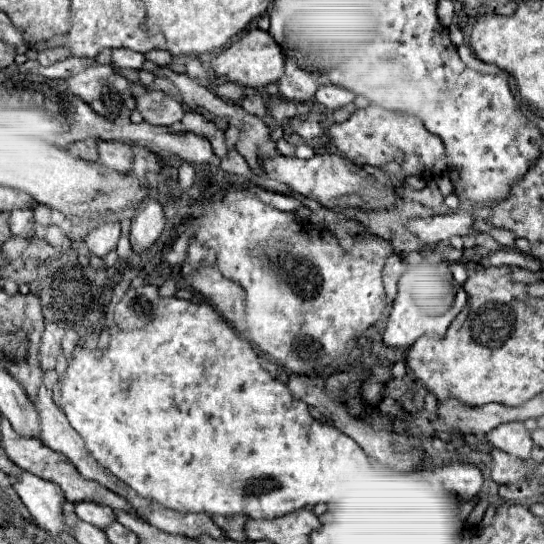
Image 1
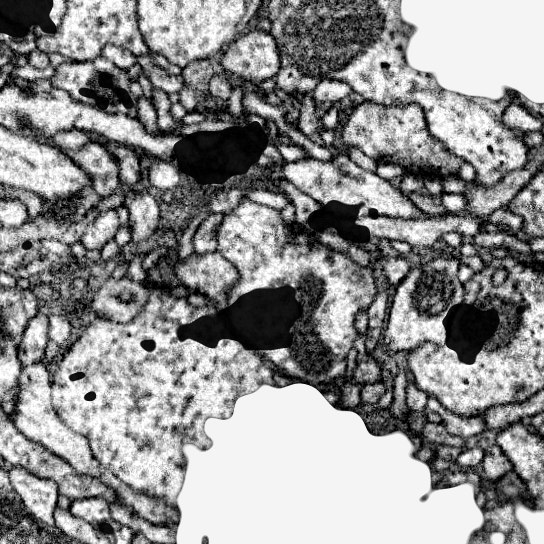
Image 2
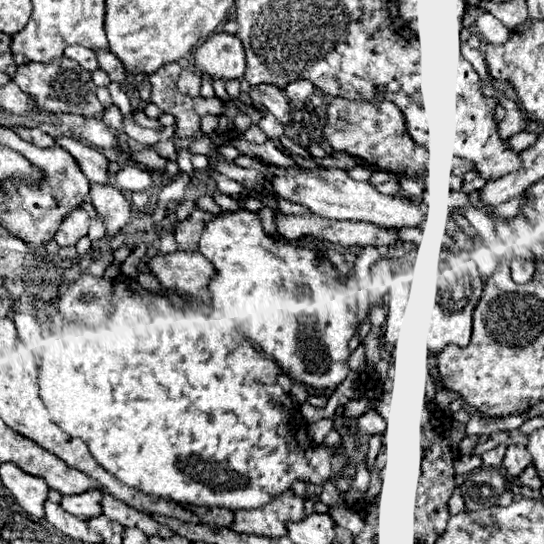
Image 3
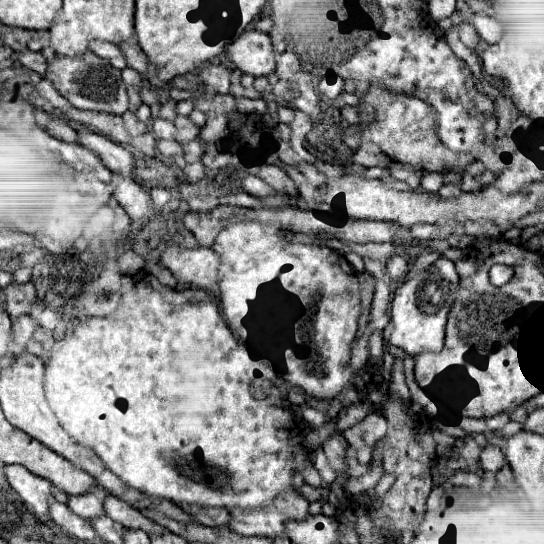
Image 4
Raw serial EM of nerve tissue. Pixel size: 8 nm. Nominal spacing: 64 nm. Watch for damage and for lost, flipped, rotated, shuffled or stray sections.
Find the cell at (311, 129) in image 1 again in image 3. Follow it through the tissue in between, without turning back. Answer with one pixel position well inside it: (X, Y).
(273, 98)

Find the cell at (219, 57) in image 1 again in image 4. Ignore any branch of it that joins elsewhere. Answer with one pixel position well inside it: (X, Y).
(253, 52)

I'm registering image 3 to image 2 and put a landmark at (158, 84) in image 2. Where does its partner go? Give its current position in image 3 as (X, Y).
(128, 86)

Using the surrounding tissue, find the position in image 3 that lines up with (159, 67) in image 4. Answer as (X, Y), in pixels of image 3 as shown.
(128, 69)

